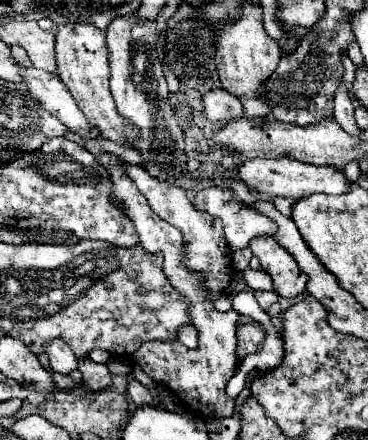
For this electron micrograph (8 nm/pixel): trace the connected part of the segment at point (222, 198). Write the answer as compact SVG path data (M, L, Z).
M209 186L201 192L197 192L195 200L193 200L193 206L211 214L211 216L217 216L223 220L223 228L225 228L225 236L227 236L227 242L233 250L241 250L245 246L249 246L249 242L253 238L259 238L259 236L275 236L277 232L277 224L273 224L273 220L269 220L265 214L261 212L255 212L255 208L243 204L235 194L233 190L225 188L225 186Z

